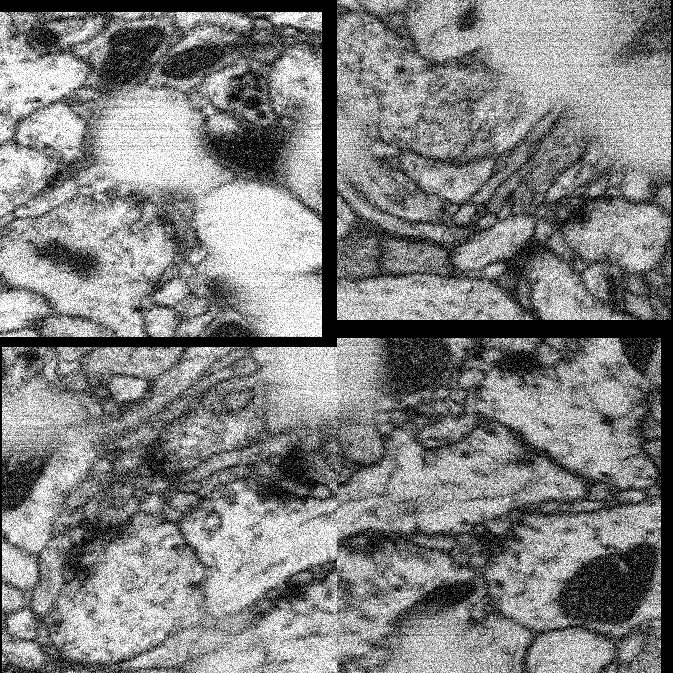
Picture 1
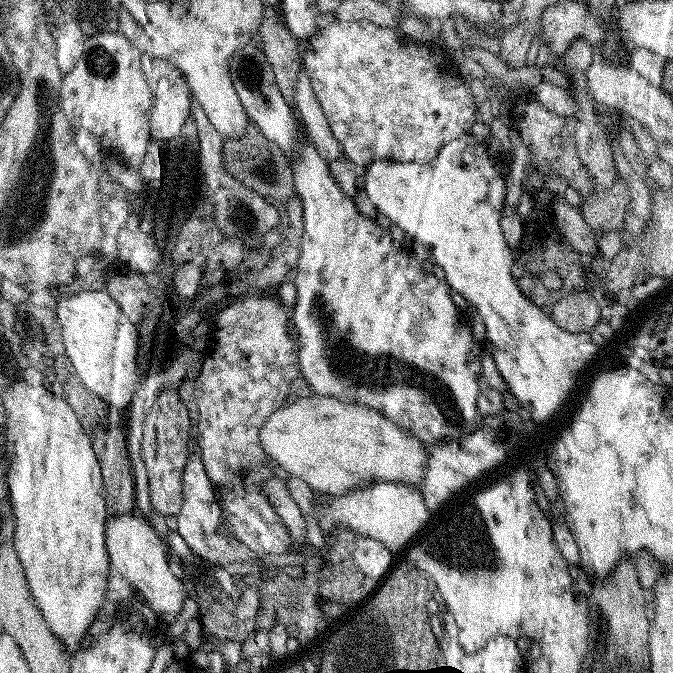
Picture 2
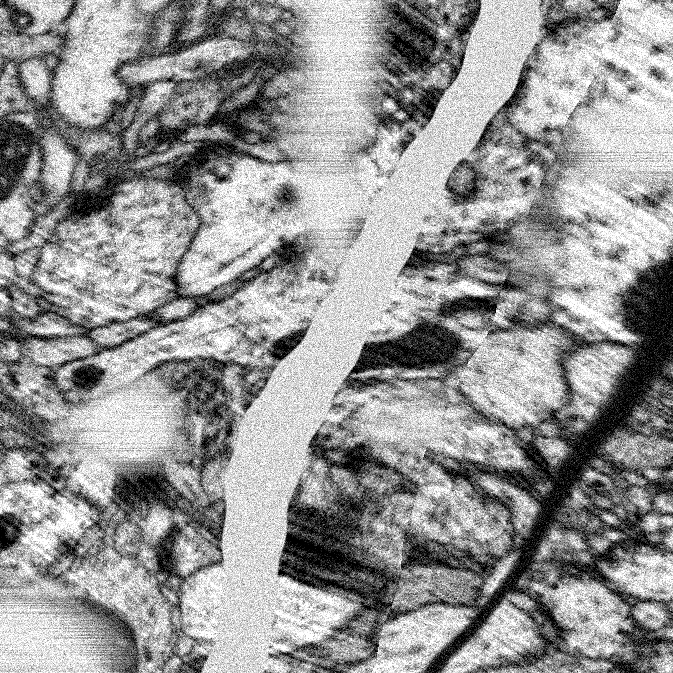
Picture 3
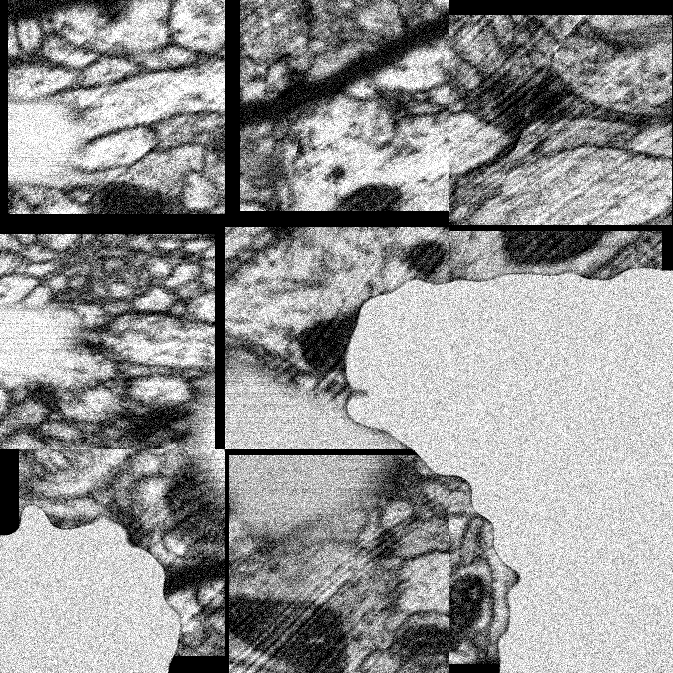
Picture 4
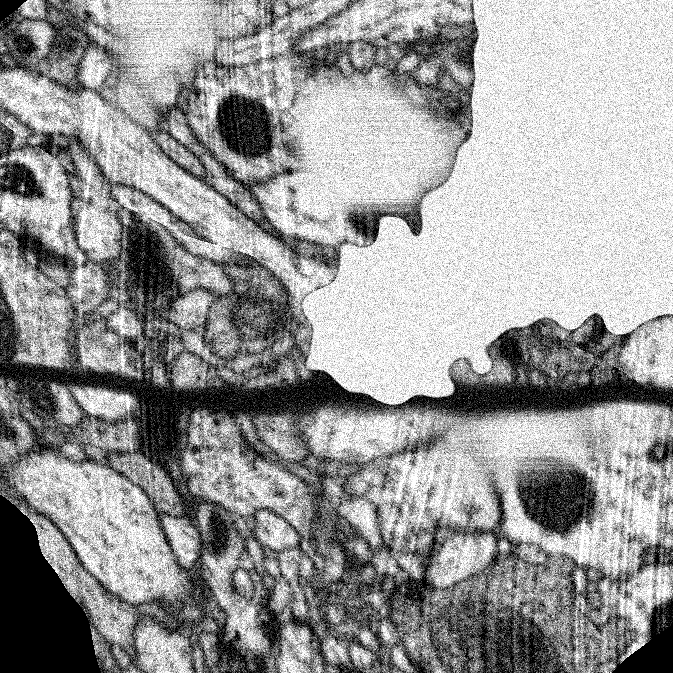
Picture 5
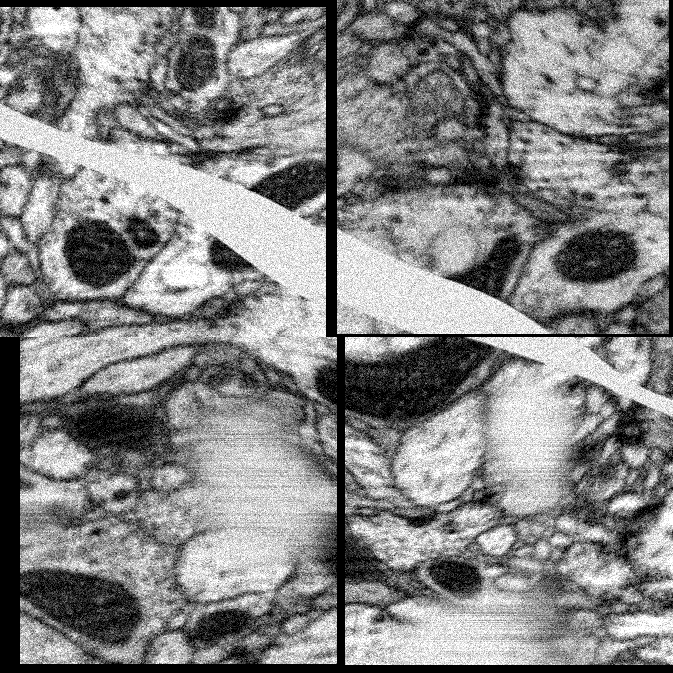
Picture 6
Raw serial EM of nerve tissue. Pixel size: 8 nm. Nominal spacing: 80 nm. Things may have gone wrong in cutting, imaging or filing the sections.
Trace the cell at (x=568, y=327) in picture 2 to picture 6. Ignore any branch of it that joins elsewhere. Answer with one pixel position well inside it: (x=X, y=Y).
(x=388, y=63)

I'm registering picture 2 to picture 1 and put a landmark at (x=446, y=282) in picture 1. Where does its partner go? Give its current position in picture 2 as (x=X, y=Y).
(x=101, y=529)

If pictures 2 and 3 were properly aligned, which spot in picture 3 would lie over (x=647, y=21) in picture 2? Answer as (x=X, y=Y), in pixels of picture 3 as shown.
(x=102, y=3)

